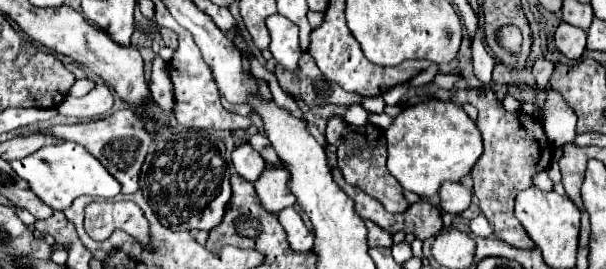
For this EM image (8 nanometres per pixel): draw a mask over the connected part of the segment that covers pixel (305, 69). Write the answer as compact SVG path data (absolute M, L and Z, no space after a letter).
M309 53L301 55L301 63L297 71L285 71L279 63L275 65L275 75L283 87L285 93L303 99L307 105L353 105L361 103L361 95L347 93L345 89L337 87L337 83L323 77L319 67L313 63L313 57Z

